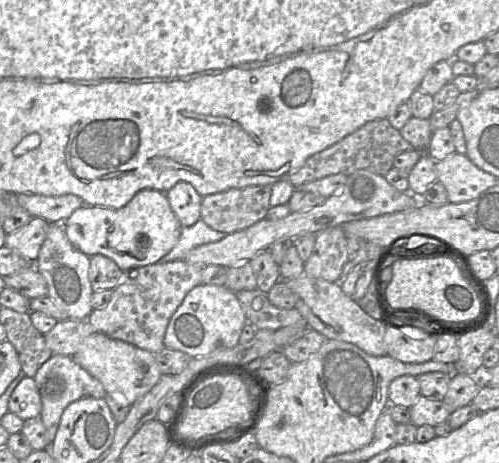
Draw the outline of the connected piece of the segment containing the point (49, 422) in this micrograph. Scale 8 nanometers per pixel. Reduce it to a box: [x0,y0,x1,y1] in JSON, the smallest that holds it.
[33,354,107,446]

